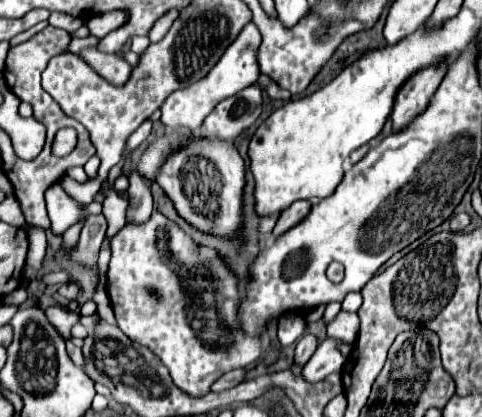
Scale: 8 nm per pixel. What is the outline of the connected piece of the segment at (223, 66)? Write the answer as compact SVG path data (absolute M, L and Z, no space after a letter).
M250 22L246 24L246 28L240 32L240 36L226 48L226 52L222 54L222 60L198 82L180 88L178 92L172 92L164 104L162 104L162 122L166 128L190 128L190 130L198 130L204 122L204 118L210 114L210 110L214 110L214 106L234 94L238 94L240 90L244 90L246 86L252 86L258 82L260 78L260 68L258 68L258 48L260 48L260 32L258 28Z

